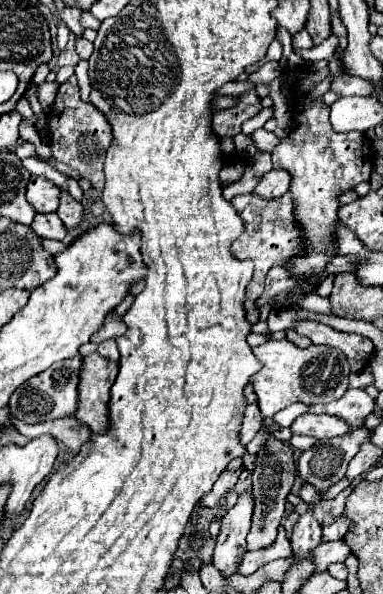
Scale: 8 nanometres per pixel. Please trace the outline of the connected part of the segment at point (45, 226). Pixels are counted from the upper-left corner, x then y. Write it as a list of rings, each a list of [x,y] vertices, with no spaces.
[[[46,213],[46,215],[36,215],[32,225],[30,225],[42,239],[58,239],[62,241],[66,237],[66,227],[60,221],[56,213]]]

